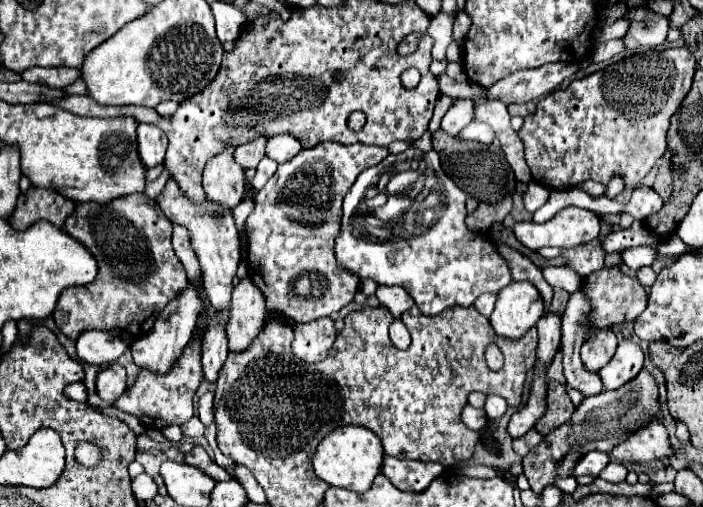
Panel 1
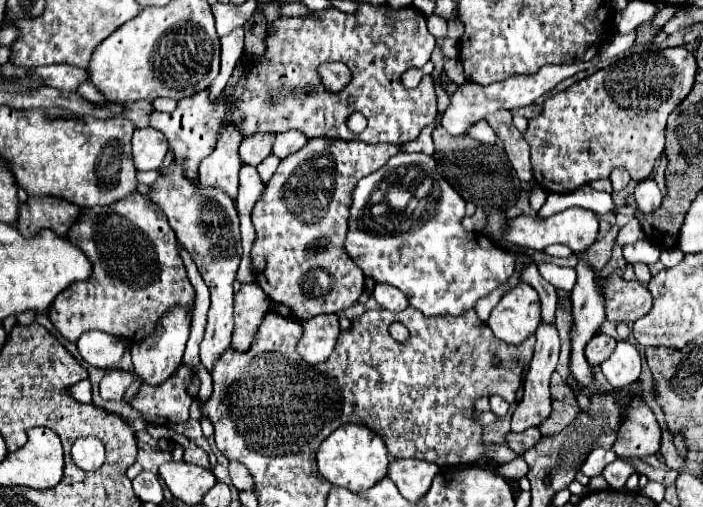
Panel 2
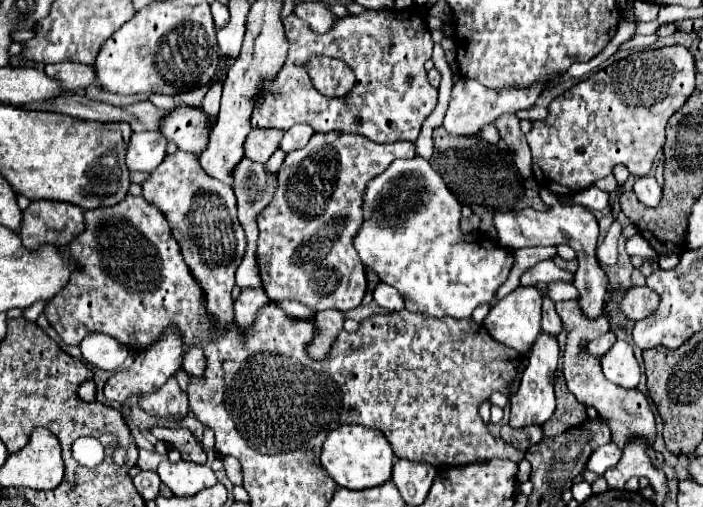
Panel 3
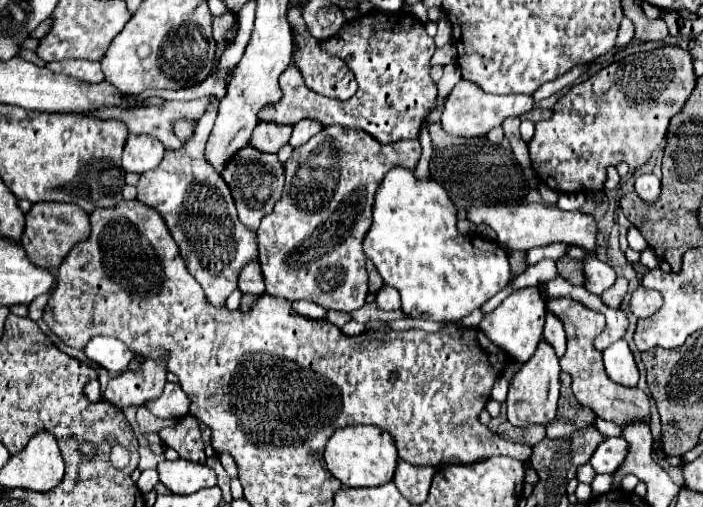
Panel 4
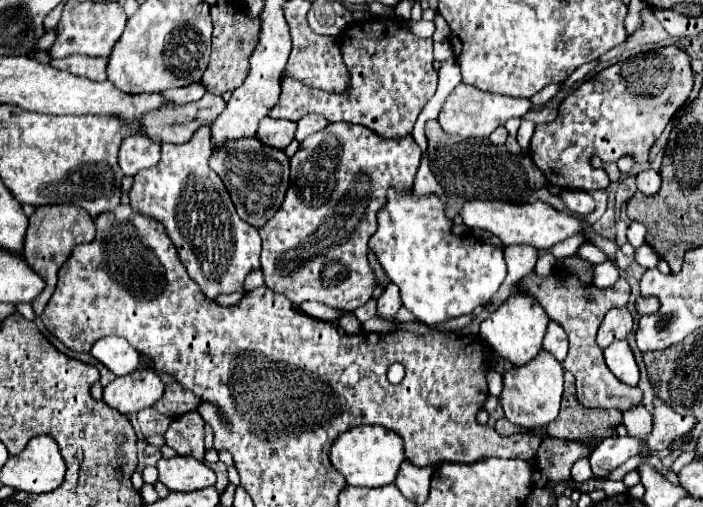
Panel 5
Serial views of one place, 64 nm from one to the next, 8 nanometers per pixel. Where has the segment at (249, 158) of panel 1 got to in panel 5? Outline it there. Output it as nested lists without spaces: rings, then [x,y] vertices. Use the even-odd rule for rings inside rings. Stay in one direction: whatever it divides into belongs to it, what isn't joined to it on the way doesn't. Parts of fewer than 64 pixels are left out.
[[[264,118],[260,120],[256,136],[260,136],[260,140],[264,140],[264,144],[270,144],[272,148],[286,148],[294,138],[294,130],[296,122]]]

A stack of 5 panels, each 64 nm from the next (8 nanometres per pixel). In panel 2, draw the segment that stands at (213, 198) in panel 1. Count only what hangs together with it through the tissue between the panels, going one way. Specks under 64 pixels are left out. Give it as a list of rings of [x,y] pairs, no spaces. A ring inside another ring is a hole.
[[[222,128],[214,152],[200,164],[200,184],[204,184],[206,188],[220,188],[228,196],[232,196],[232,200],[236,200],[238,172],[242,168],[242,162],[238,158],[240,142],[242,134],[238,128]]]

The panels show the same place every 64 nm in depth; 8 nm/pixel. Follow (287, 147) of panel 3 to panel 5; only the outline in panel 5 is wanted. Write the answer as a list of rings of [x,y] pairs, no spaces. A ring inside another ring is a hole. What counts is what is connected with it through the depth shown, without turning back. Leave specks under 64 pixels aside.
[[[308,114],[308,116],[304,116],[304,118],[300,118],[300,120],[298,120],[298,128],[296,128],[294,138],[296,138],[298,142],[302,142],[302,140],[304,140],[304,138],[308,138],[310,134],[320,132],[326,124],[328,124],[328,120],[326,120],[324,116]]]

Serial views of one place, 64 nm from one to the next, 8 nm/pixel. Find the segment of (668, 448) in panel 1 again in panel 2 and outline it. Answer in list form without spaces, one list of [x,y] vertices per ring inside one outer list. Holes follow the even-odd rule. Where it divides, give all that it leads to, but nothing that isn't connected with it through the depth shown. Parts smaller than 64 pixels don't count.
[[[630,400],[618,440],[612,446],[618,458],[648,458],[660,454],[662,428],[644,400]]]

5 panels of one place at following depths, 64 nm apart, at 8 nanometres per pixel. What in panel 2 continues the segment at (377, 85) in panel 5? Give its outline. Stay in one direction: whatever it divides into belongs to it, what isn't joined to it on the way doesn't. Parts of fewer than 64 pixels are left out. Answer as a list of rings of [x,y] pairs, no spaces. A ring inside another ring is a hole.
[[[358,4],[354,14],[326,8],[306,16],[278,18],[270,22],[268,28],[272,28],[272,40],[268,40],[268,60],[264,60],[264,64],[256,64],[256,68],[248,72],[248,80],[244,80],[244,88],[236,92],[236,96],[240,96],[240,108],[236,108],[236,116],[240,116],[240,130],[244,132],[244,138],[256,132],[280,134],[288,130],[300,130],[308,140],[340,138],[364,140],[368,144],[404,144],[416,140],[422,128],[432,124],[436,116],[436,88],[432,76],[424,76],[414,90],[406,90],[400,82],[402,72],[406,72],[408,68],[422,68],[430,60],[436,44],[434,36],[426,30],[426,16],[414,6],[392,10],[388,4],[384,4],[384,8]],[[336,61],[350,68],[352,80],[348,88],[340,92],[328,92],[320,80],[318,66]],[[352,112],[362,112],[368,118],[368,126],[362,134],[354,134],[346,126],[346,120]]]

